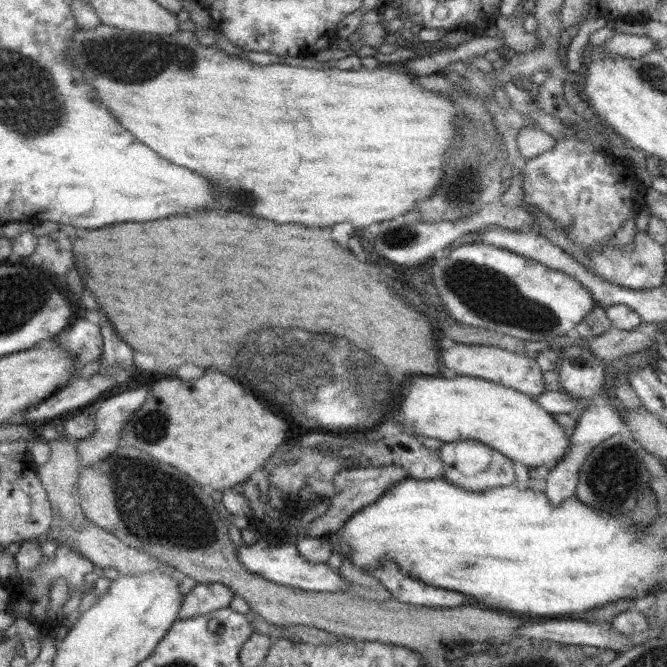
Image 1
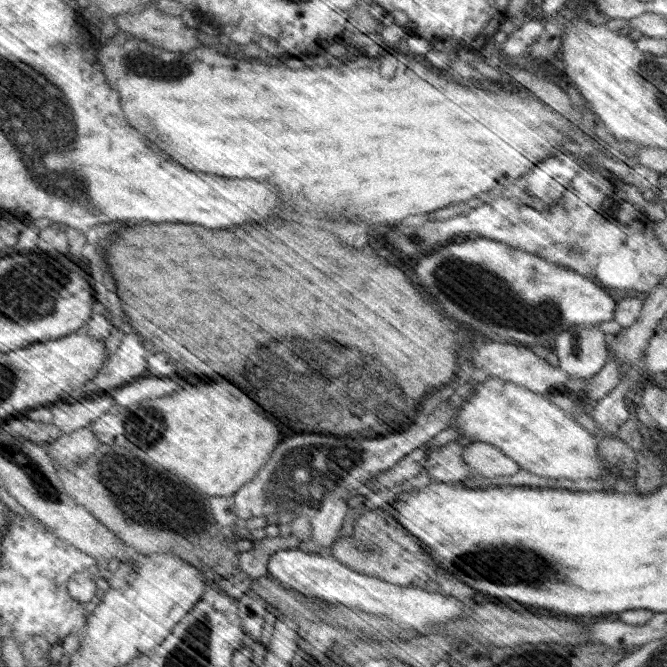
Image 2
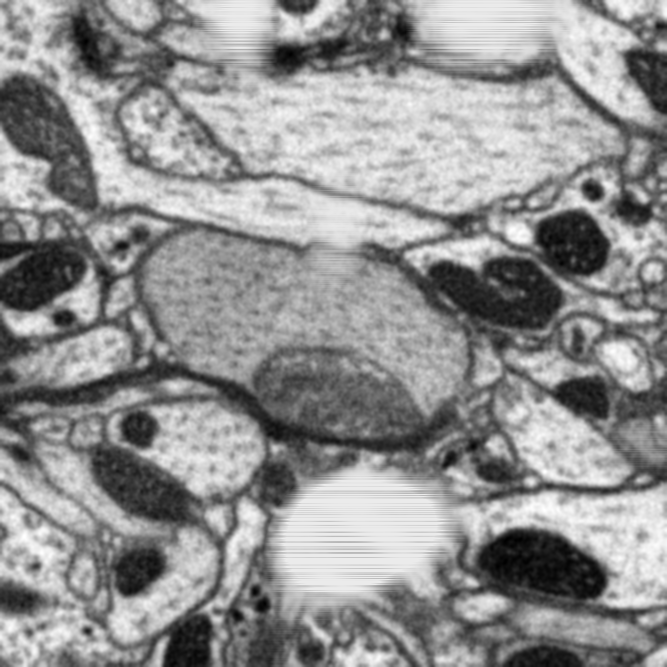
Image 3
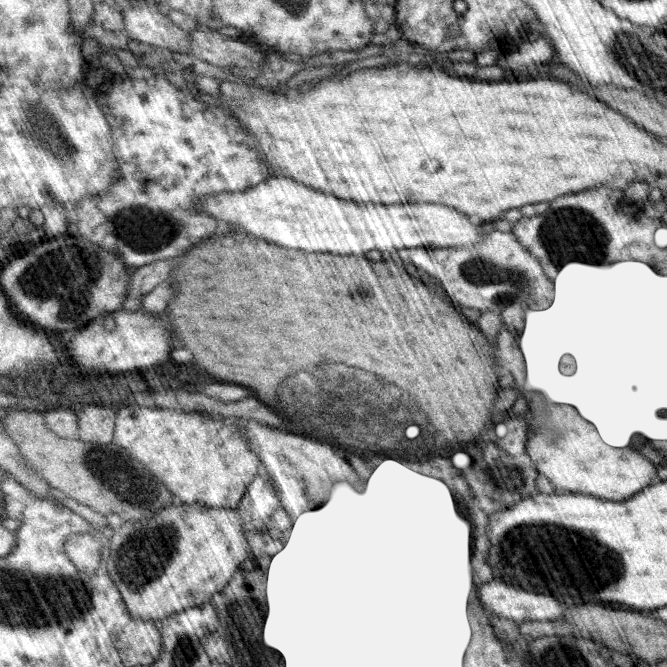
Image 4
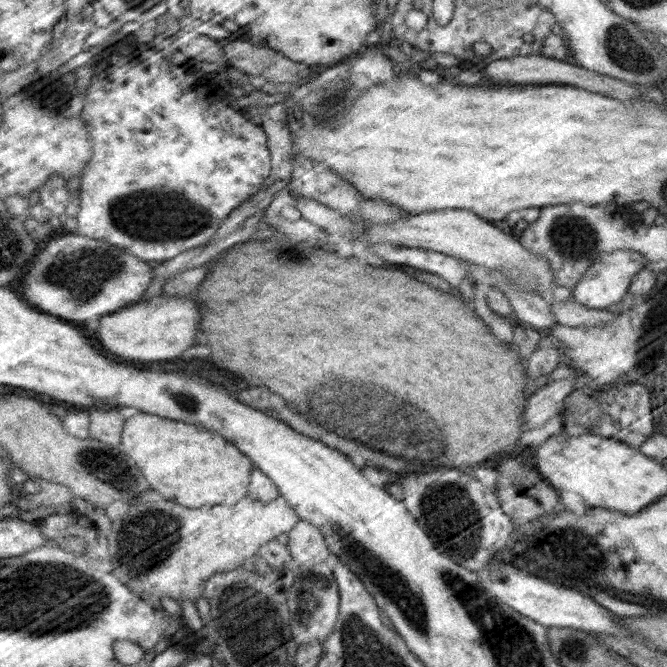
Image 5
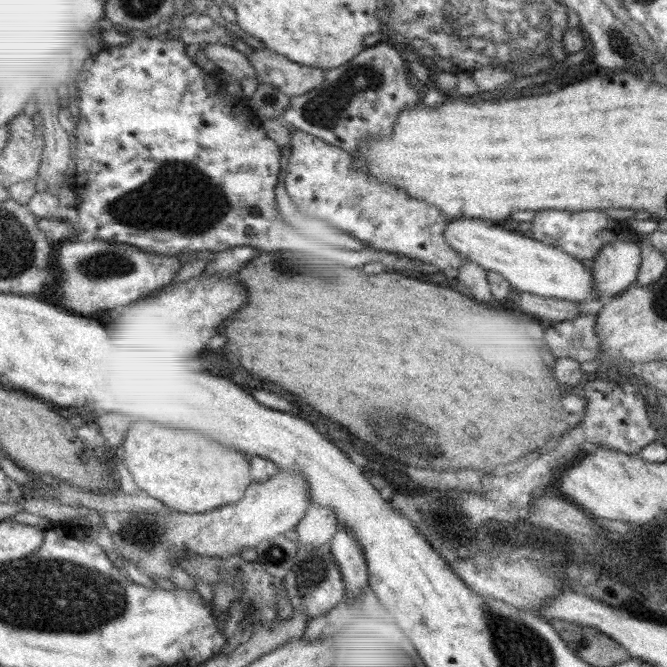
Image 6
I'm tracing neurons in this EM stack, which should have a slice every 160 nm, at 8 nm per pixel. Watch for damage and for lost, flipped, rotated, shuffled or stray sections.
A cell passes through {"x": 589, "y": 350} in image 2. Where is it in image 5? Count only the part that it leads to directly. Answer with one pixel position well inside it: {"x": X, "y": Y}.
{"x": 606, "y": 282}

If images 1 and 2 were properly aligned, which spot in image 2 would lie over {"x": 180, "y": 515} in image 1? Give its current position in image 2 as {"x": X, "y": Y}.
{"x": 180, "y": 515}

